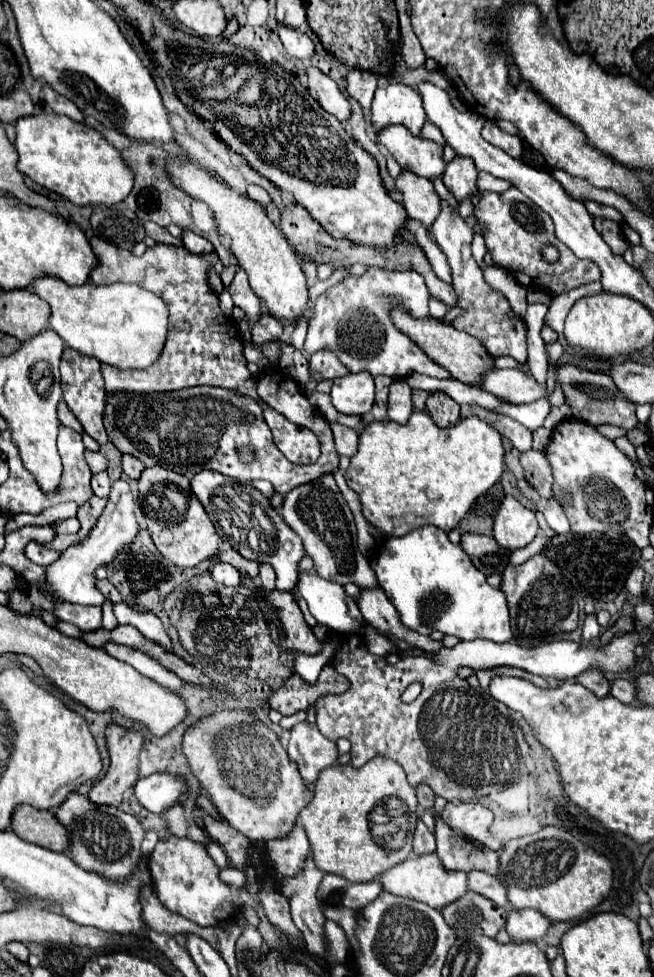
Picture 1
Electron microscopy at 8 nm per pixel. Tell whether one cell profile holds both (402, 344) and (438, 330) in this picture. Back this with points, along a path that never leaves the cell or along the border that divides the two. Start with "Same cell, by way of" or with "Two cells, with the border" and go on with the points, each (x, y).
Two cells, with the border (391, 319), (392, 323), (397, 328), (399, 328), (400, 331), (403, 331), (406, 335), (409, 335), (410, 339), (413, 339), (433, 360), (436, 361)

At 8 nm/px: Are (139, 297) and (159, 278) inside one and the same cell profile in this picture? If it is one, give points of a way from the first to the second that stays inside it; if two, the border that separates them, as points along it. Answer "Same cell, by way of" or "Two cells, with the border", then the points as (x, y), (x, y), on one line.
Two cells, with the border (89, 280), (96, 285), (114, 284), (117, 282), (133, 283), (158, 295), (169, 311), (167, 337), (164, 346)

